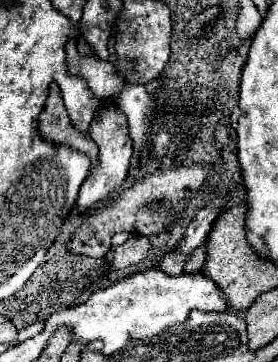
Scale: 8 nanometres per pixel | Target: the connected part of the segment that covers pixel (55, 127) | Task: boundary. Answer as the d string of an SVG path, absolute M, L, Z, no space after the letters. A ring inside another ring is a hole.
M50 84L50 94L46 106L38 120L40 136L54 146L68 146L84 152L90 158L90 172L98 166L98 146L88 136L88 132L80 132L68 118L68 112L62 102L62 94L58 84Z

